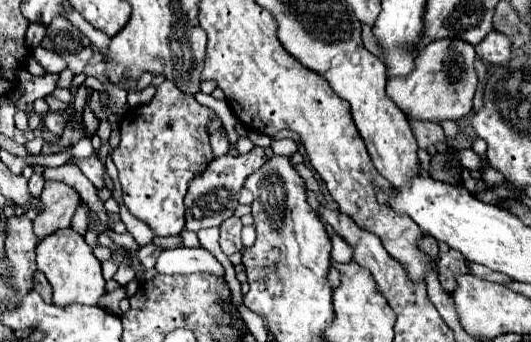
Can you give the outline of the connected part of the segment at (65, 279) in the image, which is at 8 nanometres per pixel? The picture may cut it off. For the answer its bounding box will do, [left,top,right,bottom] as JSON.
[37,228,105,306]

